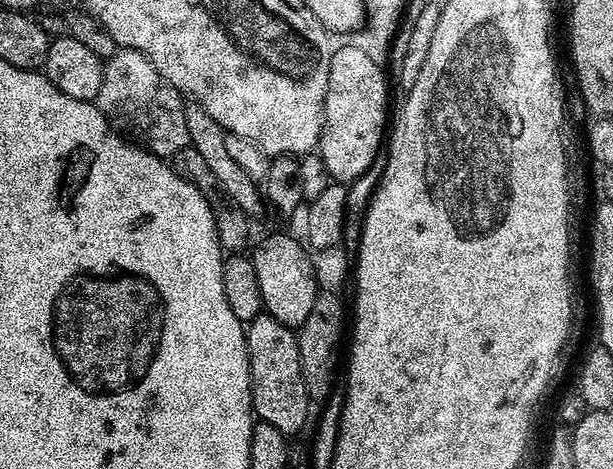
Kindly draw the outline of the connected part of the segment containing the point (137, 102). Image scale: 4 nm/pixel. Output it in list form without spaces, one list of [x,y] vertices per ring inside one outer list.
[[[118,50],[113,57],[105,61],[104,82],[100,82],[100,94],[96,103],[98,109],[106,115],[107,120],[119,133],[141,142],[156,156],[172,158],[180,150],[190,147],[188,125],[184,123],[183,97],[161,76],[156,66],[152,66],[150,59],[136,50]]]

